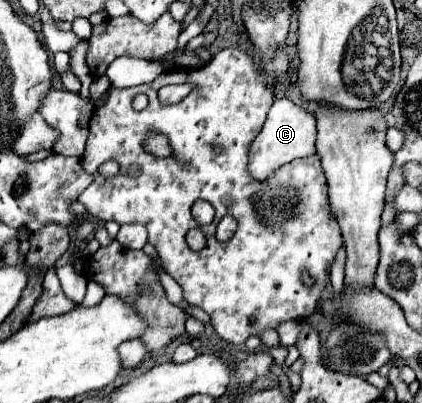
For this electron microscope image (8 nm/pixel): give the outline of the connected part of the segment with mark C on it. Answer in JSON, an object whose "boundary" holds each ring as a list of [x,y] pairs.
{"boundary":[[[288,98],[274,100],[258,138],[254,138],[252,144],[250,144],[250,152],[248,152],[248,156],[250,156],[250,162],[248,162],[250,176],[258,182],[264,182],[280,166],[284,166],[284,164],[288,164],[296,158],[312,156],[316,152],[314,144],[316,144],[316,120],[314,120],[314,116],[308,114],[306,110],[302,110],[300,106],[296,106]]]}

